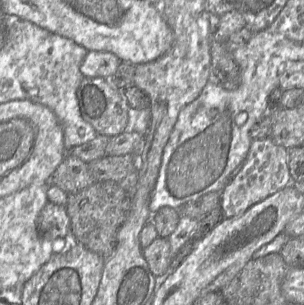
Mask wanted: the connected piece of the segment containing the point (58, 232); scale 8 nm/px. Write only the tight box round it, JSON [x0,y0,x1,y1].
[36,201,71,239]

